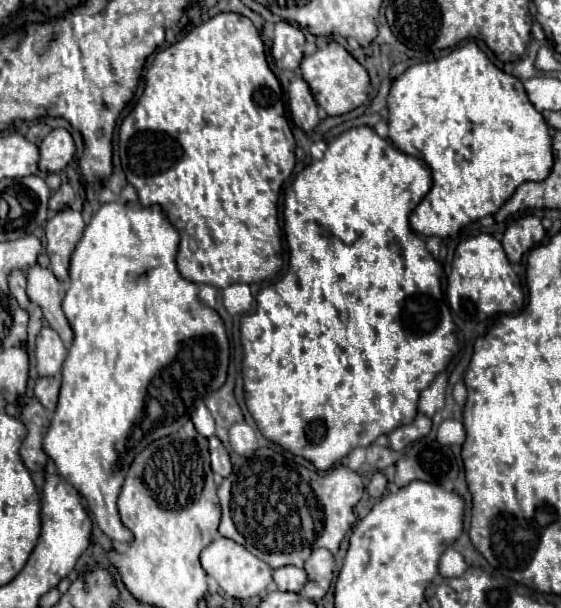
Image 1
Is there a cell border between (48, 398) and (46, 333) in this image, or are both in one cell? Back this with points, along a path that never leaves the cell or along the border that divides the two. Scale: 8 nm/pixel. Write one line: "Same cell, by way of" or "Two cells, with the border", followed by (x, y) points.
Two cells, with the border (39, 378), (55, 376), (55, 374), (61, 372)

